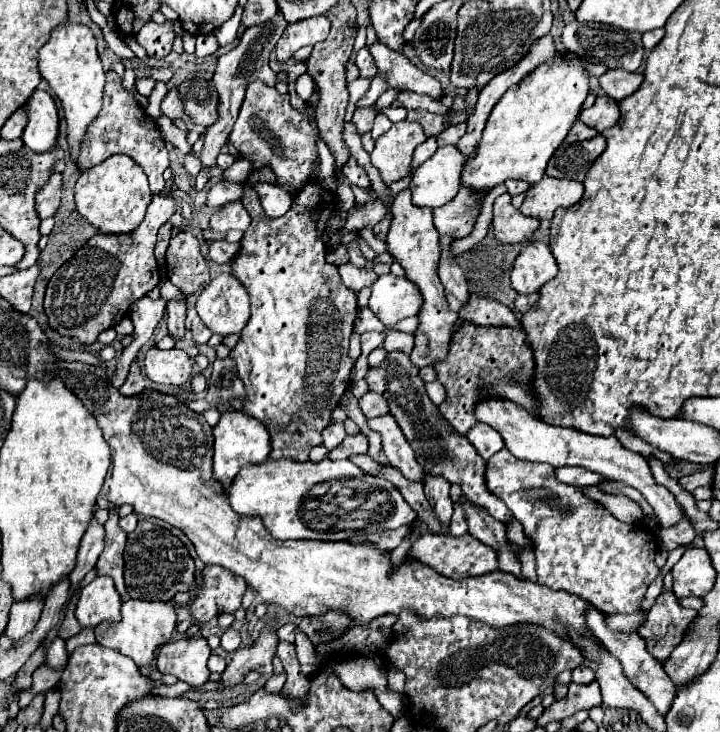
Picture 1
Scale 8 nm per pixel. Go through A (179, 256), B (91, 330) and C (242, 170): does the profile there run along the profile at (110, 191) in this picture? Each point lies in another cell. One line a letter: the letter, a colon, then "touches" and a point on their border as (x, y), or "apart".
A: apart
B: touches (134, 228)
C: apart

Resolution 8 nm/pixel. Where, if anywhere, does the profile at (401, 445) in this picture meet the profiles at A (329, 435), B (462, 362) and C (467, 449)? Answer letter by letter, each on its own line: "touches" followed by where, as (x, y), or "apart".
A: apart
B: apart
C: touches (408, 443)

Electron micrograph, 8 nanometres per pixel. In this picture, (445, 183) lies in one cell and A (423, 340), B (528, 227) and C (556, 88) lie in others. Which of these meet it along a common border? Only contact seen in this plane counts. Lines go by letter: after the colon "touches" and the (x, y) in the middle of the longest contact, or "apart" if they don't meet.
A: touches (414, 203)
B: apart
C: touches (460, 174)

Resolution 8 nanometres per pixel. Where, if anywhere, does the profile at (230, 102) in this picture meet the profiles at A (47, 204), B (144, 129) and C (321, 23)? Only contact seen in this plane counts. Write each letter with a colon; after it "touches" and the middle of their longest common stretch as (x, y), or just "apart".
A: apart
B: apart
C: touches (281, 35)

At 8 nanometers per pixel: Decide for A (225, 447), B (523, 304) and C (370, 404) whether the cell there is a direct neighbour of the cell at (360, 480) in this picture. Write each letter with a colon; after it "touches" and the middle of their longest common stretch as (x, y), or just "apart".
A: touches (242, 468)
B: apart
C: apart

